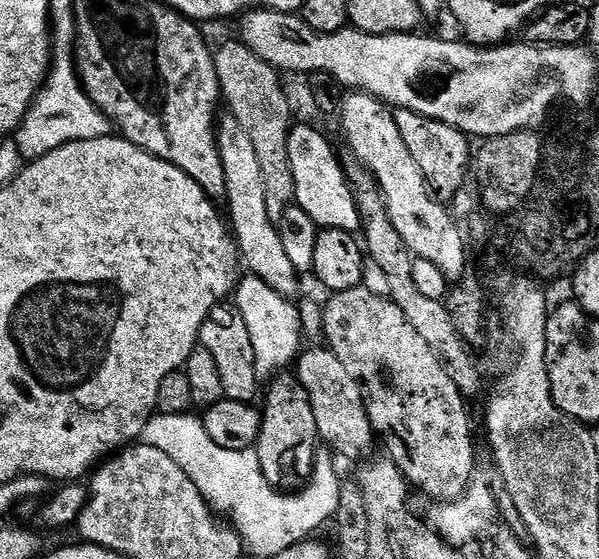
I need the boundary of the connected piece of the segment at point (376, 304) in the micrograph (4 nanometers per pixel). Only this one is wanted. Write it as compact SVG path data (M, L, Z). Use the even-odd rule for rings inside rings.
M363 287L348 289L347 291L339 291L332 294L324 302L323 312L325 314L325 323L323 326L323 341L332 353L337 356L339 363L343 363L343 367L347 367L347 372L351 374L351 379L355 379L365 395L365 406L367 407L367 415L373 424L373 432L385 444L384 452L389 458L396 463L399 471L414 490L422 489L425 493L430 493L431 496L437 497L433 499L452 499L460 497L469 485L469 482L474 480L473 464L477 461L477 449L473 446L473 425L469 422L469 409L467 399L459 391L459 387L455 387L455 383L451 380L451 375L447 375L445 365L438 357L435 351L431 351L431 346L421 338L415 331L415 327L411 327L411 323L407 323L407 318L403 316L403 311L399 311L399 307L394 301L390 301L388 297L380 297L371 291L367 291Z

